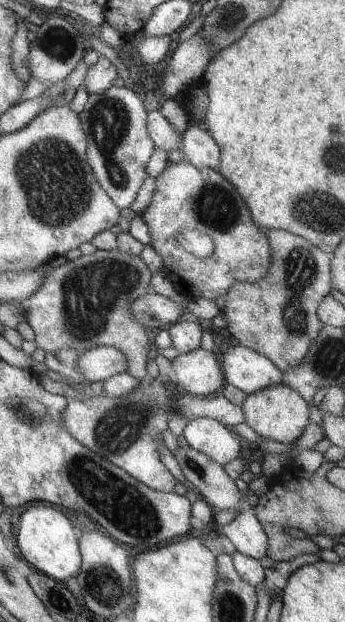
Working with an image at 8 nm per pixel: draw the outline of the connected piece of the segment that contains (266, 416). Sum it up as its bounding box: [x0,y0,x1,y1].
[242,383,310,444]

